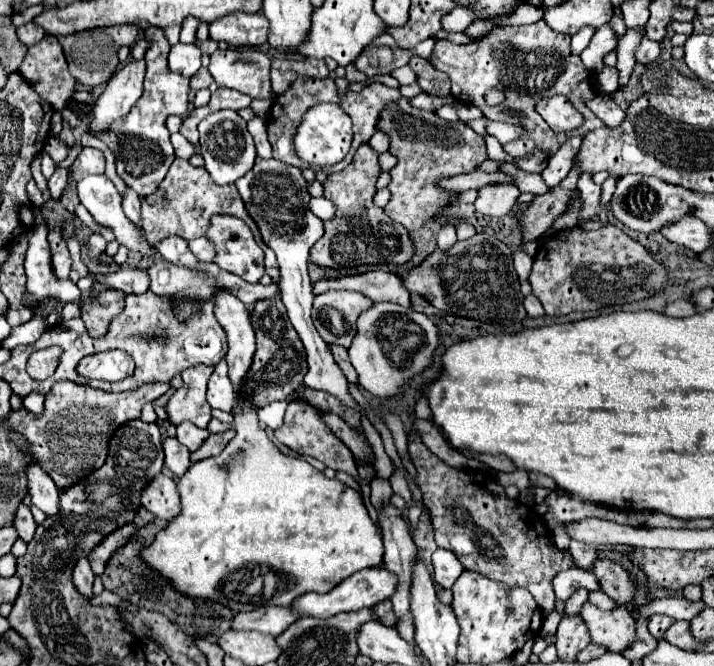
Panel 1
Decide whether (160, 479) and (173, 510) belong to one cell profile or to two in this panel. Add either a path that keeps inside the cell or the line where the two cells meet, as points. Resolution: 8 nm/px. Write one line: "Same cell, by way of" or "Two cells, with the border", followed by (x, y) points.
Same cell, by way of (172, 505)

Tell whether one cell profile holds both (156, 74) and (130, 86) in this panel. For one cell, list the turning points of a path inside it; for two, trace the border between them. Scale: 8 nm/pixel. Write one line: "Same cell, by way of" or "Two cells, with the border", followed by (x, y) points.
Two cells, with the border (98, 137), (99, 134), (107, 133), (116, 121), (126, 118), (131, 108), (143, 95), (144, 75), (146, 72), (144, 60)

